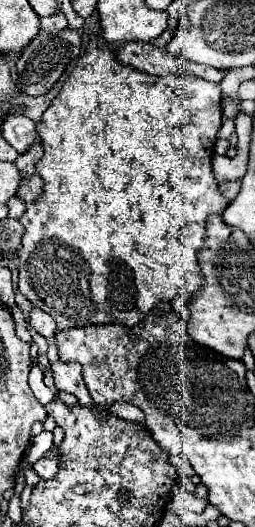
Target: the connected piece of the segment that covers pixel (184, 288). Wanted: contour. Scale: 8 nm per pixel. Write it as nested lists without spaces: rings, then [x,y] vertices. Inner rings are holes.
[[[100,32],[94,34],[86,46],[86,52],[78,58],[72,74],[62,84],[58,96],[42,114],[38,124],[40,146],[44,148],[42,160],[36,164],[36,172],[44,178],[42,196],[32,202],[22,214],[20,222],[24,226],[24,236],[18,250],[18,290],[34,304],[34,308],[52,314],[58,324],[58,330],[68,330],[76,326],[88,324],[108,324],[118,322],[124,326],[134,326],[142,320],[142,312],[150,312],[158,302],[170,302],[178,296],[194,296],[194,290],[202,286],[202,274],[198,268],[198,250],[202,250],[202,242],[206,238],[206,218],[210,214],[218,214],[228,206],[228,200],[220,194],[218,182],[212,172],[212,154],[216,132],[222,124],[222,96],[220,86],[214,82],[206,82],[202,78],[180,78],[180,76],[150,76],[132,66],[124,66],[116,60],[116,52],[110,44],[100,42]]]

